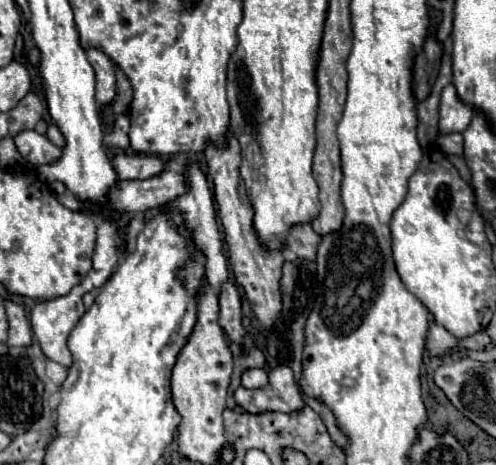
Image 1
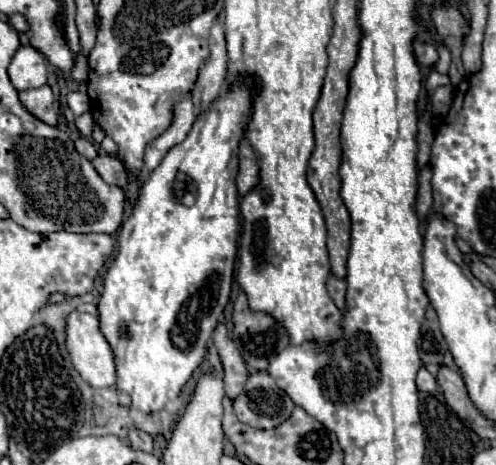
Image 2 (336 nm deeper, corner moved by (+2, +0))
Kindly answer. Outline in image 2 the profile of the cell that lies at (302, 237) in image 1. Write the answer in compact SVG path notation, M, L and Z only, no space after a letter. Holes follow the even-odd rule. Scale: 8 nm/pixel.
M331 276L331 278L329 278L329 282L327 282L327 290L329 290L329 296L335 300L337 308L339 308L341 312L345 312L345 310L347 310L347 304L345 304L347 284L345 284L343 280L339 280L339 278Z

